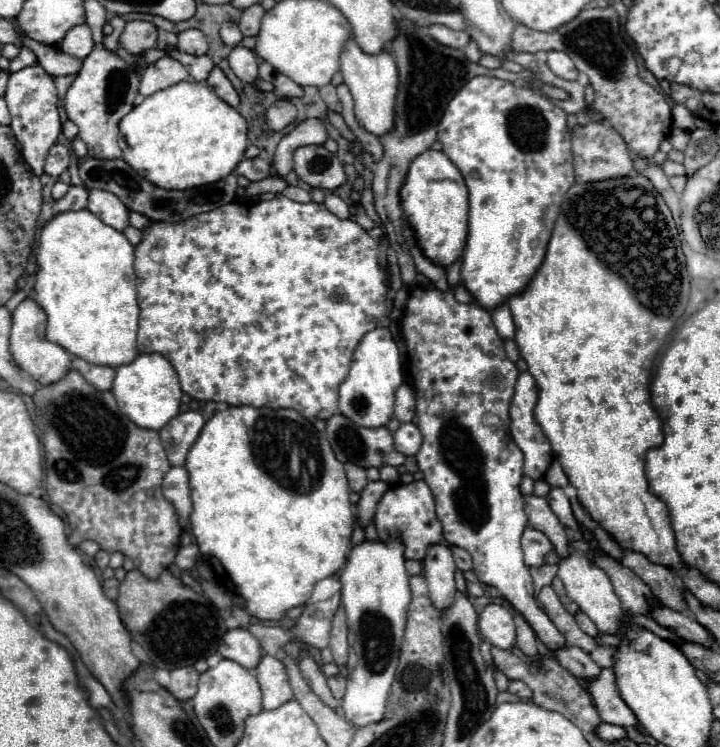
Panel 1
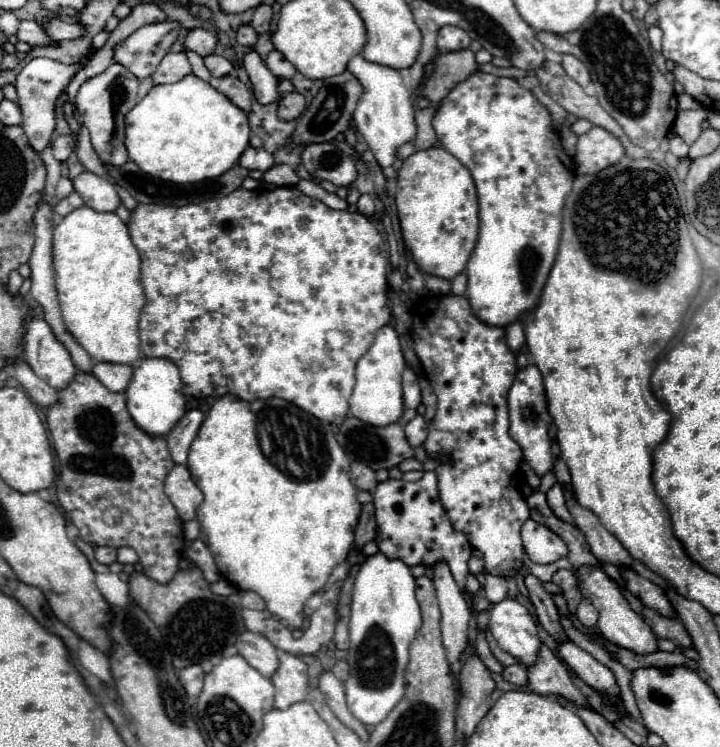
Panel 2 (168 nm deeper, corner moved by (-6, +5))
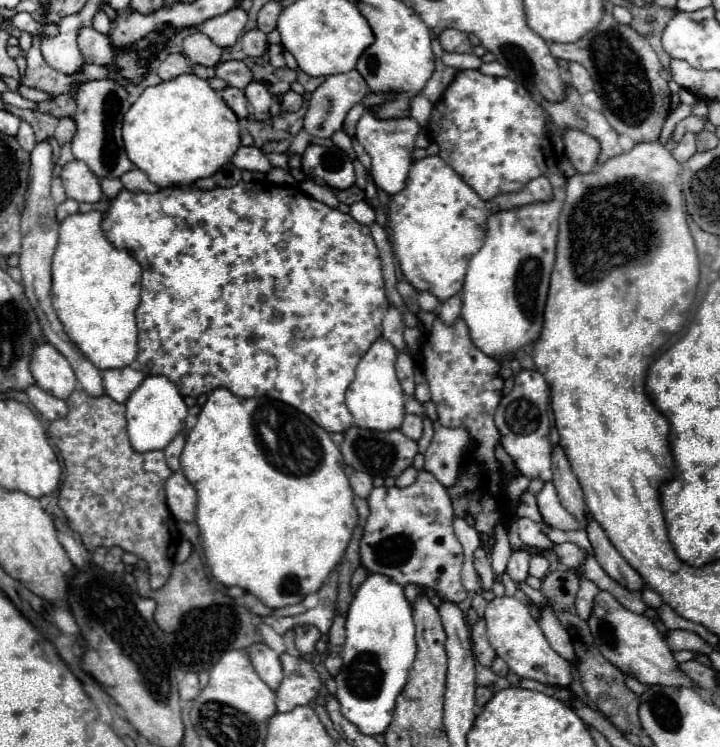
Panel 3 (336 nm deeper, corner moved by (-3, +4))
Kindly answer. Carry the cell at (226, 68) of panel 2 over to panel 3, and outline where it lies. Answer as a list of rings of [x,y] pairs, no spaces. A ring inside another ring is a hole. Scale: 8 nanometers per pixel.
[[[230,60],[230,62],[218,64],[216,66],[216,76],[226,80],[234,88],[246,88],[246,84],[250,84],[254,80],[250,68],[240,60]]]

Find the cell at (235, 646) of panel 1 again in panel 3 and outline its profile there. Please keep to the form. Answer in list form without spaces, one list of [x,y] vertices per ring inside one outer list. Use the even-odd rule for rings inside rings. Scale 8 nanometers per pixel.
[[[258,642],[256,646],[248,648],[250,652],[250,660],[254,670],[258,672],[258,676],[272,688],[276,690],[278,684],[282,682],[284,674],[282,674],[282,664],[280,664],[280,656],[268,648],[264,642]]]

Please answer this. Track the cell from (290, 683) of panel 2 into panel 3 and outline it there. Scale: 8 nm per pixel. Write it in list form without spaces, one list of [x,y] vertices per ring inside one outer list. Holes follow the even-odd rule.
[[[282,654],[280,660],[284,668],[284,680],[276,690],[276,706],[278,712],[290,712],[296,706],[304,706],[314,700],[322,688],[322,682],[314,666],[304,658]]]

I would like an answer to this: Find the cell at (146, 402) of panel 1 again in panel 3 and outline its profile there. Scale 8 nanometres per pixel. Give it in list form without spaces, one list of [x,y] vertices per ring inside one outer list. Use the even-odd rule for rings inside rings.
[[[146,376],[144,382],[130,394],[126,402],[126,422],[132,448],[136,452],[164,450],[174,440],[174,436],[184,430],[186,416],[188,408],[176,386],[164,376]]]

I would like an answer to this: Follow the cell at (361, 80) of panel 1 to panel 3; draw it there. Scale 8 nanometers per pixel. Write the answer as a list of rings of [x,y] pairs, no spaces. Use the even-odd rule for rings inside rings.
[[[364,112],[360,122],[356,124],[356,140],[364,146],[366,154],[372,160],[372,178],[376,186],[382,188],[386,194],[398,194],[400,190],[404,190],[418,132],[420,132],[420,124],[414,118],[382,120],[370,112]]]

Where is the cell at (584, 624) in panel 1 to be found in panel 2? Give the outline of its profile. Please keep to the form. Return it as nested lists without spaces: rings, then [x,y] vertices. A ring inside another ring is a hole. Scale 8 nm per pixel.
[[[583,599],[581,603],[579,603],[579,607],[577,607],[577,619],[581,621],[581,625],[585,625],[585,627],[595,627],[597,625],[597,609],[591,605],[591,601],[587,601],[587,599]]]

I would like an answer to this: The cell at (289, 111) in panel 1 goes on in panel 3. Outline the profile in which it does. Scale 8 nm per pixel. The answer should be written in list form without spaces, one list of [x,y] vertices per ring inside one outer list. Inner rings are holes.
[[[292,90],[288,94],[284,94],[284,98],[282,98],[282,110],[284,112],[296,112],[300,106],[302,106],[302,96],[300,94],[296,94]]]

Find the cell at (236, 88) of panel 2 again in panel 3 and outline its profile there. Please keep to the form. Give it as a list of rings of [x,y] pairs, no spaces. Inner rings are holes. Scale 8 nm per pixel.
[[[228,86],[228,88],[224,88],[220,94],[222,94],[224,102],[230,106],[230,110],[236,114],[238,120],[248,118],[248,114],[250,114],[250,112],[248,112],[248,102],[246,102],[242,90],[238,90],[238,88],[234,88],[234,86]]]

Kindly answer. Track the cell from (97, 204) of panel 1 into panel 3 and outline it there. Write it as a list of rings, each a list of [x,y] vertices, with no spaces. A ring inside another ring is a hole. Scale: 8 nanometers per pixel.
[[[80,160],[64,164],[60,180],[64,184],[66,196],[76,202],[98,202],[102,198],[102,188],[98,178]]]

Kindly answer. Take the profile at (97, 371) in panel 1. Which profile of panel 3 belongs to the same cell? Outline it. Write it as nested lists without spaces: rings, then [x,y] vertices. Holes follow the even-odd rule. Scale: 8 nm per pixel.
[[[130,366],[126,368],[118,368],[118,370],[104,370],[102,372],[102,380],[104,380],[104,388],[106,394],[116,400],[116,402],[126,402],[128,396],[132,394],[132,390],[136,390],[136,386],[140,386],[140,382],[146,376],[140,370],[134,370]]]

